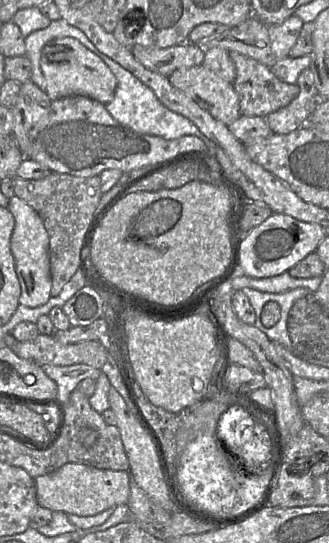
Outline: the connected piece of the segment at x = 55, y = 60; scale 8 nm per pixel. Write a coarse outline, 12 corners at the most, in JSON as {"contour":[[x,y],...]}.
{"contour":[[56,38],[40,63],[52,101],[114,99],[115,75],[75,38]]}

